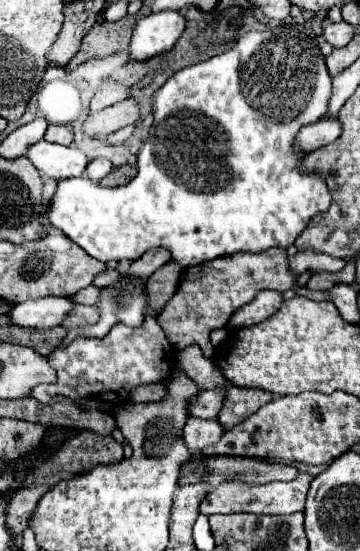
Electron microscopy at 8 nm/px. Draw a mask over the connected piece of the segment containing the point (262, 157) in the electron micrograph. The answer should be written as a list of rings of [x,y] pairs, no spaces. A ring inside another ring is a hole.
[[[281,25],[275,29],[265,29],[265,31],[249,31],[245,33],[237,45],[233,49],[229,49],[223,55],[211,57],[207,61],[201,61],[197,65],[189,65],[181,71],[177,71],[161,89],[155,91],[153,95],[153,125],[149,129],[149,137],[143,143],[141,151],[137,153],[137,175],[125,185],[125,187],[101,187],[97,183],[93,183],[87,177],[71,177],[67,181],[59,181],[57,191],[51,199],[51,207],[49,207],[49,223],[63,231],[73,243],[77,243],[89,257],[99,259],[99,261],[121,261],[121,259],[129,259],[135,261],[139,259],[145,251],[153,249],[153,247],[167,247],[173,255],[173,259],[181,265],[181,267],[191,267],[191,265],[199,265],[205,261],[213,261],[217,257],[225,257],[225,255],[235,255],[235,253],[261,253],[267,251],[271,247],[287,247],[291,245],[297,235],[307,227],[309,219],[315,217],[315,213],[327,211],[327,207],[331,205],[331,193],[327,191],[323,179],[319,175],[307,175],[301,173],[299,161],[303,159],[303,155],[293,147],[295,135],[299,131],[299,127],[309,125],[319,121],[325,111],[327,111],[327,99],[331,95],[331,81],[329,81],[329,73],[323,61],[323,55],[319,51],[317,45],[317,37],[313,35],[309,25]]]

